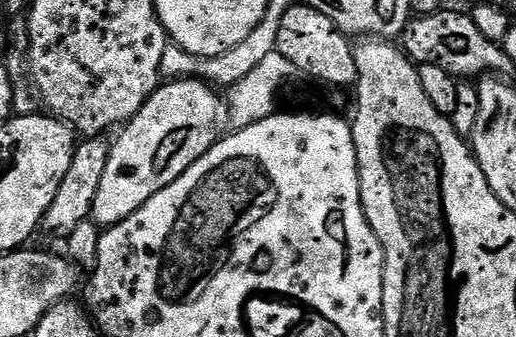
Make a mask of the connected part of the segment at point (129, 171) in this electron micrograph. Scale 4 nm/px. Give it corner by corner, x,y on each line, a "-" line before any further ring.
173,79
161,82
156,92
144,100
142,109
123,124
121,133
112,143
112,152
106,161
106,173
102,173
102,182
98,185
98,197
94,197
94,209
92,210
92,222
101,229
107,229
126,221
154,193
166,189
194,161
198,161
210,148
223,139
229,130
228,104
225,96
217,88
207,84
202,79

